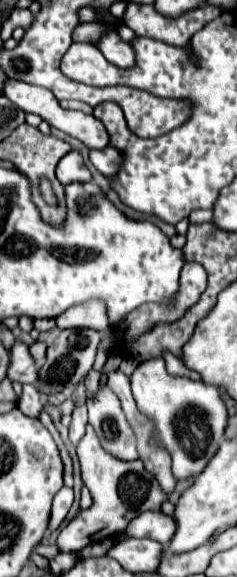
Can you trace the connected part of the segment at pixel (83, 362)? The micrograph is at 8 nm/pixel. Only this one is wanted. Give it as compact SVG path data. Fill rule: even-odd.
M64 329L64 331L60 331L58 337L54 339L54 343L48 347L46 363L42 365L42 371L40 371L38 391L42 395L50 395L50 393L62 391L64 387L78 385L92 369L100 341L102 341L102 333L94 331L94 329Z

